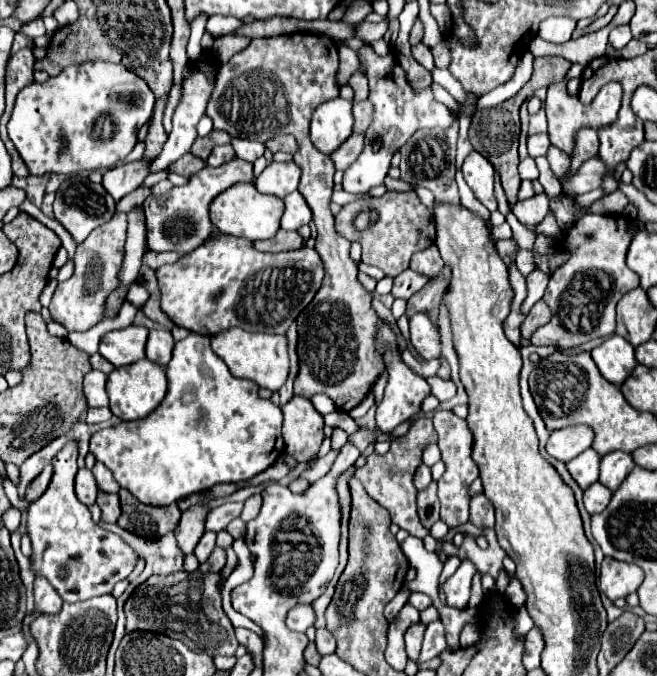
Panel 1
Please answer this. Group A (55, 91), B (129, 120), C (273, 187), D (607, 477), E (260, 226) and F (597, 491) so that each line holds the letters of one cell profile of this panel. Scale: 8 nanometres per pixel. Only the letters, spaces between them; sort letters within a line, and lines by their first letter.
A B
C
D
E
F

